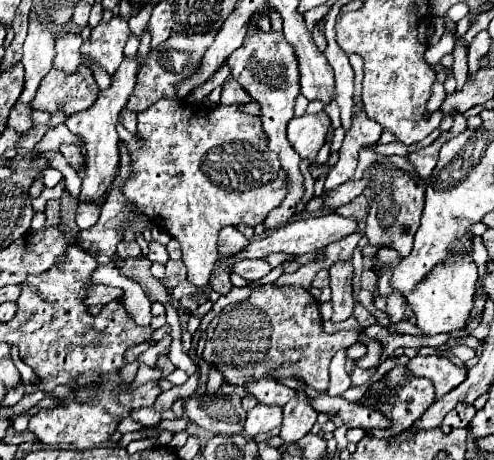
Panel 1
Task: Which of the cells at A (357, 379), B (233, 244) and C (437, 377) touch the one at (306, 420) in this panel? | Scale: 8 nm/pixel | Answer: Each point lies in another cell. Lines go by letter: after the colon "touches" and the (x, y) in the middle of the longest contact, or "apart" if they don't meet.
A: apart
B: apart
C: apart

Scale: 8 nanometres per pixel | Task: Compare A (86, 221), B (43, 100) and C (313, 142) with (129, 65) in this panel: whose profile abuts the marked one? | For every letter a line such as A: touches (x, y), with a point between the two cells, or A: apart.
A: touches (87, 201)
B: touches (89, 106)
C: apart

